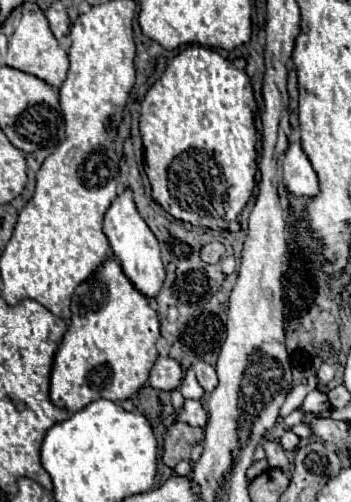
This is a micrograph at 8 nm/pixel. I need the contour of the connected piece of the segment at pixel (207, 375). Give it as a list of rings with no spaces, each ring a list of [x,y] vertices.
[[[197,361],[197,363],[193,365],[193,369],[195,369],[195,373],[197,373],[199,385],[201,385],[207,393],[211,393],[211,391],[215,389],[215,385],[217,385],[215,367],[209,365],[209,363],[205,363],[205,361]]]

